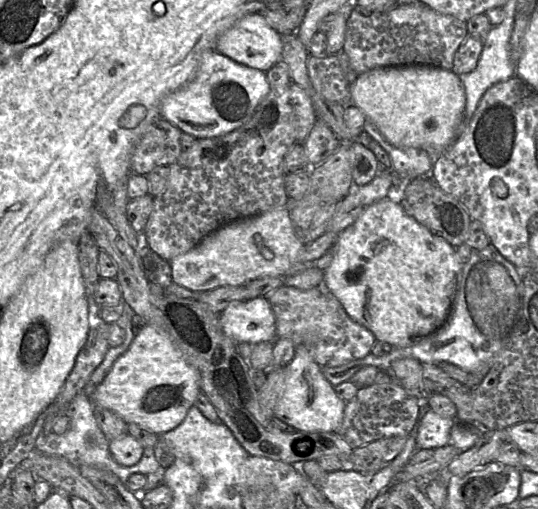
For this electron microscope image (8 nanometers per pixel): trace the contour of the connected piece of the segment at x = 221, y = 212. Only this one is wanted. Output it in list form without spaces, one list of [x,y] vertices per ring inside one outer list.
[[[279,61],[267,71],[267,79],[269,92],[249,121],[218,137],[195,138],[192,145],[184,148],[176,161],[168,165],[167,185],[160,195],[153,197],[153,209],[143,231],[150,249],[163,259],[170,261],[186,253],[224,224],[286,206],[289,197],[284,186],[283,161],[290,147],[297,143],[289,99],[292,80],[288,66]]]

